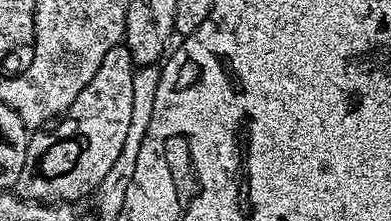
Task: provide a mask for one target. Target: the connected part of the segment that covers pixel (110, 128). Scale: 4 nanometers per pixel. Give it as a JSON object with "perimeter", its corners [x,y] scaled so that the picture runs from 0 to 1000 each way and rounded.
{"perimeter":[[[322,199],[279,217],[248,344],[207,398],[207,434],[187,452],[169,520],[138,561],[100,579],[72,620],[64,688],[64,760],[43,873],[79,914],[199,919],[199,896],[240,882],[251,837],[271,801],[279,760],[299,738],[320,615],[330,597],[330,543],[340,543],[340,362],[348,294]]]}

